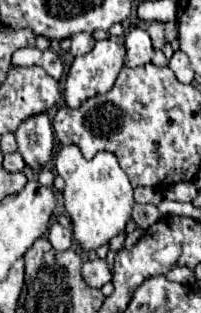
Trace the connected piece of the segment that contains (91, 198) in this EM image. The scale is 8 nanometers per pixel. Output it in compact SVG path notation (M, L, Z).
M64 146L54 160L56 172L66 182L64 206L72 220L74 240L84 250L96 250L108 244L114 236L124 232L126 222L132 216L134 196L128 176L118 166L118 160L110 152L98 152L92 160L86 160L76 146Z

